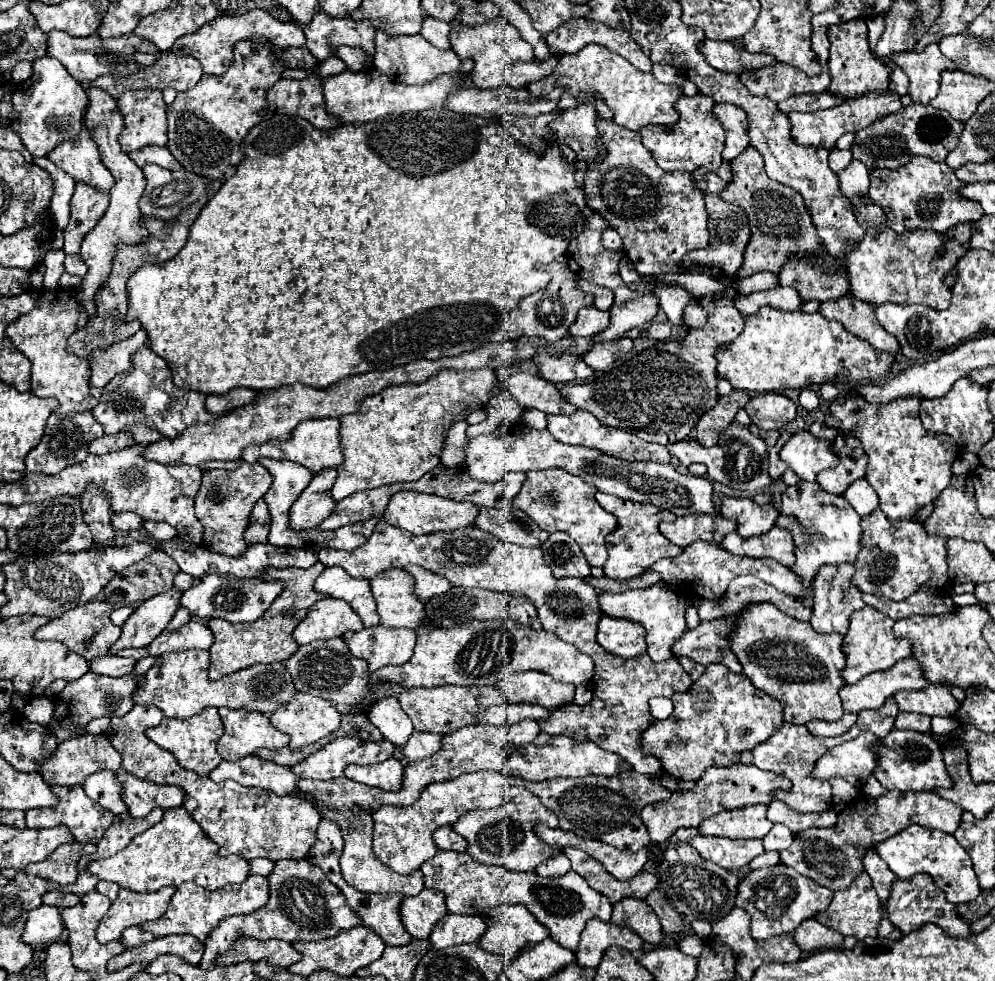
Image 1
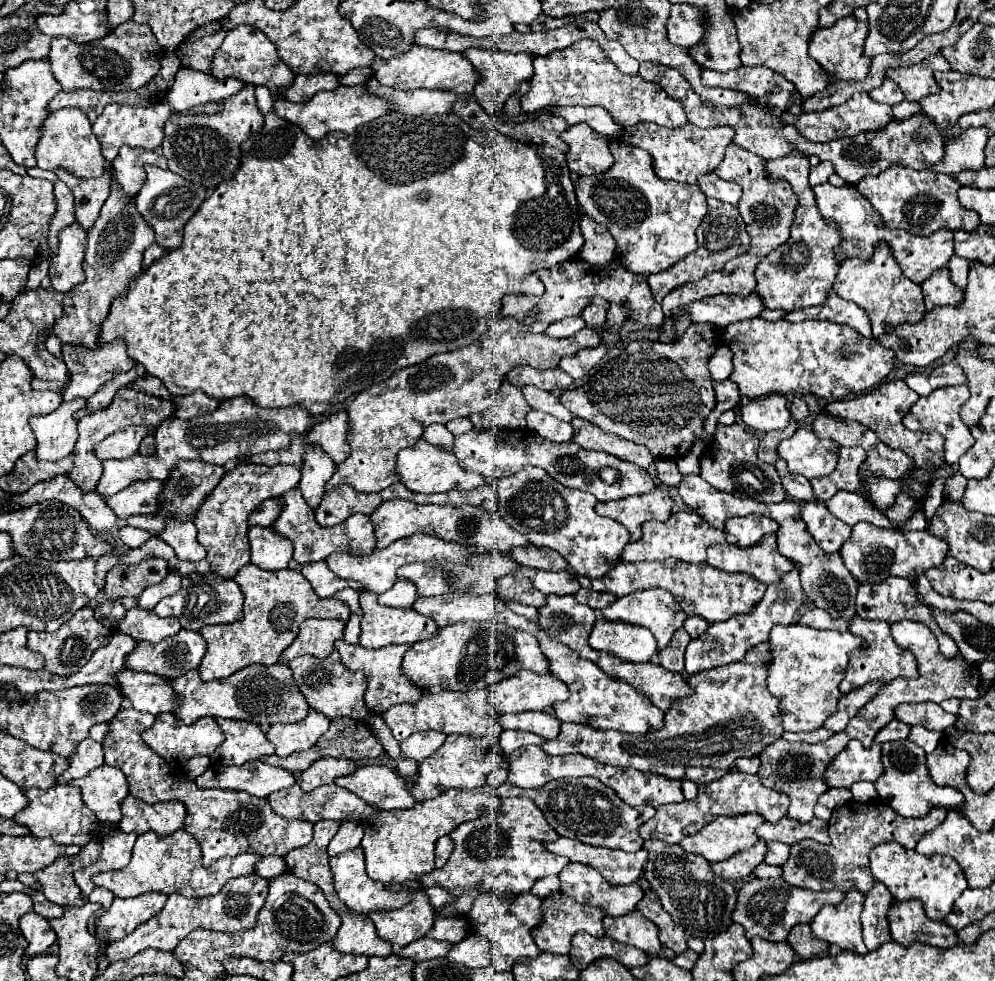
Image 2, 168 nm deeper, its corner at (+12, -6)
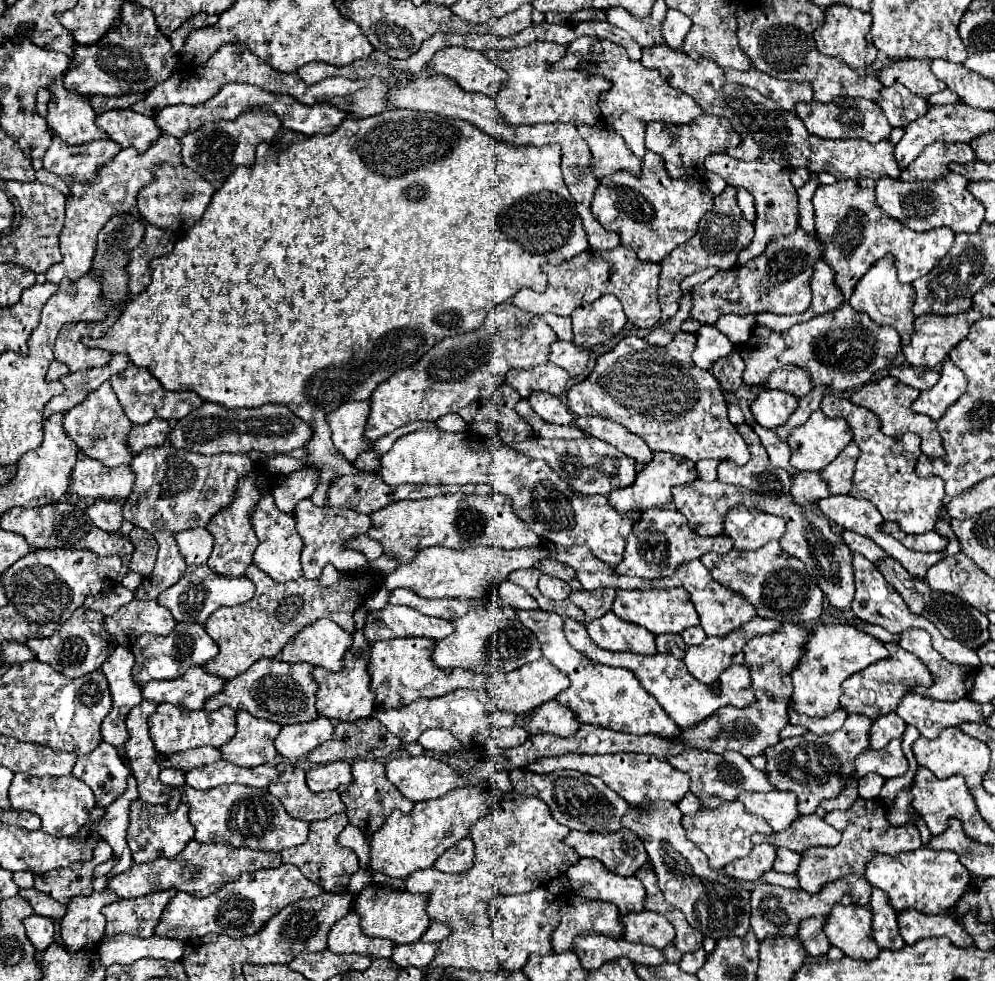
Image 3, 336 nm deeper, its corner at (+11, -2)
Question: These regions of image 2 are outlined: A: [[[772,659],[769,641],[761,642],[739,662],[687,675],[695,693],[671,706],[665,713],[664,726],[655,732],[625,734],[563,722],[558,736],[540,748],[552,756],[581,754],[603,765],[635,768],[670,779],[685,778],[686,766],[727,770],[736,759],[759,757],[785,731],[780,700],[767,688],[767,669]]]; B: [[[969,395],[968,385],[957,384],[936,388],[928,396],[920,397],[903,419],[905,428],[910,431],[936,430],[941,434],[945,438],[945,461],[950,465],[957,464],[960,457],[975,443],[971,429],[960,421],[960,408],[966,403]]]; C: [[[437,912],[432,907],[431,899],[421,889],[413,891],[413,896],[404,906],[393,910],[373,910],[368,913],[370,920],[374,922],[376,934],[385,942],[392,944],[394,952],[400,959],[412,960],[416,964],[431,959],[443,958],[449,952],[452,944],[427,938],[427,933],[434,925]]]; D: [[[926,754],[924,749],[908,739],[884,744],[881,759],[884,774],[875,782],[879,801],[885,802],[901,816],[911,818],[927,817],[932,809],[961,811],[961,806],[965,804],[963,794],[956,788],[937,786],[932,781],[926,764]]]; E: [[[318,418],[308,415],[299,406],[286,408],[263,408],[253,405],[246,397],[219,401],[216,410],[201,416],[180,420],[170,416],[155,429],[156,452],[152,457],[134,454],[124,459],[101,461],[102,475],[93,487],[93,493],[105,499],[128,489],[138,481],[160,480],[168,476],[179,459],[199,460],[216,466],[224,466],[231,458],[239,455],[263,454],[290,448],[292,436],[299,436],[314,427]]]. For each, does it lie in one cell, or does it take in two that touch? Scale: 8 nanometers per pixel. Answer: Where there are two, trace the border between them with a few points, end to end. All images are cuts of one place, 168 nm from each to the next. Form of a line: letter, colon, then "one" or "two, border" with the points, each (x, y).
A: one
B: one
C: two, border (426, 937), (420, 937), (404, 945), (396, 952)
D: one
E: one

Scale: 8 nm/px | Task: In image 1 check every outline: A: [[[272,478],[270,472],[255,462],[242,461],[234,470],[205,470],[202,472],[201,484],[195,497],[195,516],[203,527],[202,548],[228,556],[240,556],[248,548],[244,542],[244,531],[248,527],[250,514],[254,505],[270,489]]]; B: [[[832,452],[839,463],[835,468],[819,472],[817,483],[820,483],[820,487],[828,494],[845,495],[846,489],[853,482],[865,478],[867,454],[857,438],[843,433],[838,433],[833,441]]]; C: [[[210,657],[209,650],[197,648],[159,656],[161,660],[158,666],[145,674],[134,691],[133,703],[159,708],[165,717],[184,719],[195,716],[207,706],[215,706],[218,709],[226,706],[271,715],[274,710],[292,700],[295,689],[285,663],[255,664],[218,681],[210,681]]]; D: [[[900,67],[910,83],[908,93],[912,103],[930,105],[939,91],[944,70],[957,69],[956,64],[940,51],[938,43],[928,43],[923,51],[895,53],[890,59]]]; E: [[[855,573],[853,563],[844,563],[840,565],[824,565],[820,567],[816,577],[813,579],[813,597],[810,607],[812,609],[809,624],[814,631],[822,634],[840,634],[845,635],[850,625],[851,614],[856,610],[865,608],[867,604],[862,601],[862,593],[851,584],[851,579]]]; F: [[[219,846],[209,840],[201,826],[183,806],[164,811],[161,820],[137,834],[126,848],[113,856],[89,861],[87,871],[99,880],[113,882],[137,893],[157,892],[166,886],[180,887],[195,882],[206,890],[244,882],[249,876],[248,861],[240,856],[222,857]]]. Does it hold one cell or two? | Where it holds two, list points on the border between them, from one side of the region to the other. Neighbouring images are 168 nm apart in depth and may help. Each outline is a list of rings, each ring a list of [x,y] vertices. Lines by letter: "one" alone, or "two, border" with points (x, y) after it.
A: one
B: one
C: one
D: one
E: one
F: one

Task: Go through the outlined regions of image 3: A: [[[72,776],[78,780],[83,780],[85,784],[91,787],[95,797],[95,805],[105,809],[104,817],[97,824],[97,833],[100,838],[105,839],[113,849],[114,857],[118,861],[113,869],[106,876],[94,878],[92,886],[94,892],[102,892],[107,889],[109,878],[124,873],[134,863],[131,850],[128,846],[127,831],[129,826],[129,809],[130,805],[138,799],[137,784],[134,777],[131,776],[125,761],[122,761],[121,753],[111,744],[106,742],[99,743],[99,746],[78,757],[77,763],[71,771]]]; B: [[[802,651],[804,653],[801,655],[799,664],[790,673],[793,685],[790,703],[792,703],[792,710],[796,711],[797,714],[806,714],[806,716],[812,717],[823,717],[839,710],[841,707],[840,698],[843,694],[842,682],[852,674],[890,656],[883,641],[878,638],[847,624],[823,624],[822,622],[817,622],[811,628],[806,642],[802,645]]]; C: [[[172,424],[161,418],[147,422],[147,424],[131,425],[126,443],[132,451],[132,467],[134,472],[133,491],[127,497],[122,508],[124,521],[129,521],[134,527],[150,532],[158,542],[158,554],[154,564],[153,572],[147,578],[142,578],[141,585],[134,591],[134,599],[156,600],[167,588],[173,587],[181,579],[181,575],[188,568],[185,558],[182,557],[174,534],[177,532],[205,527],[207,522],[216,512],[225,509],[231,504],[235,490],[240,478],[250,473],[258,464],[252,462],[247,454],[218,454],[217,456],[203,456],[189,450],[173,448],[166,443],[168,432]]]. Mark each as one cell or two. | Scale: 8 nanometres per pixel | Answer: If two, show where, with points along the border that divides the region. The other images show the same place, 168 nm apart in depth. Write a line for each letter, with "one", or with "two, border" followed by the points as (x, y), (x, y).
A: two, border (130, 775), (125, 782), (125, 790), (105, 809)
B: one
C: two, border (166, 444), (153, 445), (141, 449), (134, 454)

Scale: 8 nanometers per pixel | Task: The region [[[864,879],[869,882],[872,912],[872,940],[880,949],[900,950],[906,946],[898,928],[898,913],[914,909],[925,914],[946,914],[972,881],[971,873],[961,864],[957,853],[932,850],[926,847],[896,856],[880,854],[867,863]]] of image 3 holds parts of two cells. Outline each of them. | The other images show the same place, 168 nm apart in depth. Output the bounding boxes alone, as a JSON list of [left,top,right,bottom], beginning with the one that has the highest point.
[[864,847,972,914],[869,887,906,950]]

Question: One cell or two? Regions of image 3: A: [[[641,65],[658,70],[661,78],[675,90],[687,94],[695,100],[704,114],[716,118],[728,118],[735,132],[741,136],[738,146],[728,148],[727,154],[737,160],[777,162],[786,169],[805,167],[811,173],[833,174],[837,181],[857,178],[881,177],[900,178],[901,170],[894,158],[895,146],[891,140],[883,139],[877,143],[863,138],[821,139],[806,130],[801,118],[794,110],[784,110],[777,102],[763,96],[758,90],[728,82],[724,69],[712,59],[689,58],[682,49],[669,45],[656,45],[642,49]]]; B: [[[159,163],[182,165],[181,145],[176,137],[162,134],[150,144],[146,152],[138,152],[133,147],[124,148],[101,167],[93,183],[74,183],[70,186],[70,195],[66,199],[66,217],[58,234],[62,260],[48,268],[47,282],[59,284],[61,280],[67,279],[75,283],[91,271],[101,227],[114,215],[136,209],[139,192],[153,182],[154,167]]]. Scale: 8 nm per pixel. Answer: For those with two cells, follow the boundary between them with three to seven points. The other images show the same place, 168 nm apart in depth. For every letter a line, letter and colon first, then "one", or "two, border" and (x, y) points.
A: one
B: one

